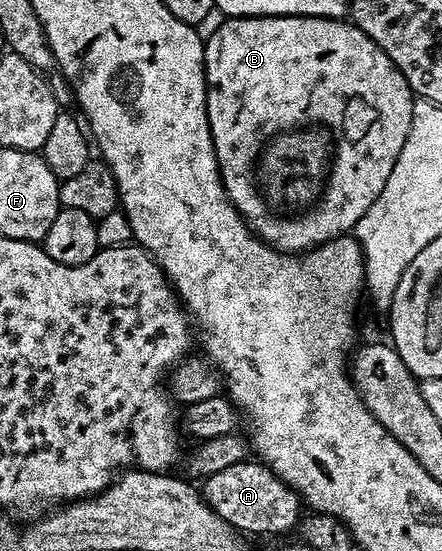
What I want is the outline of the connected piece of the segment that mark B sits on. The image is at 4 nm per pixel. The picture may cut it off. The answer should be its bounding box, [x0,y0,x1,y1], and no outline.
[204,16,416,254]

